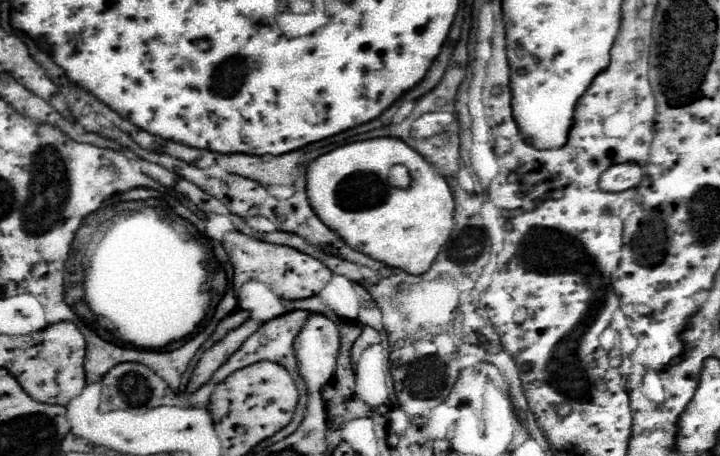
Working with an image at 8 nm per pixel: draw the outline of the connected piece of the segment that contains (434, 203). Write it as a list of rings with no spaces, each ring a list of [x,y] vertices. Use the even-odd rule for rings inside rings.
[[[398,138],[350,142],[316,158],[306,170],[306,192],[316,216],[350,248],[408,274],[424,274],[430,268],[454,224],[450,186]],[[394,164],[408,168],[412,182],[406,190],[388,184],[388,170]]]

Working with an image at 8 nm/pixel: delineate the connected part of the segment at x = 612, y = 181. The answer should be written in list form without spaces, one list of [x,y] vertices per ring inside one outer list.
[[[624,166],[622,174],[614,174],[614,178],[602,178],[600,188],[604,192],[622,192],[628,188],[634,188],[642,178],[640,166]]]

